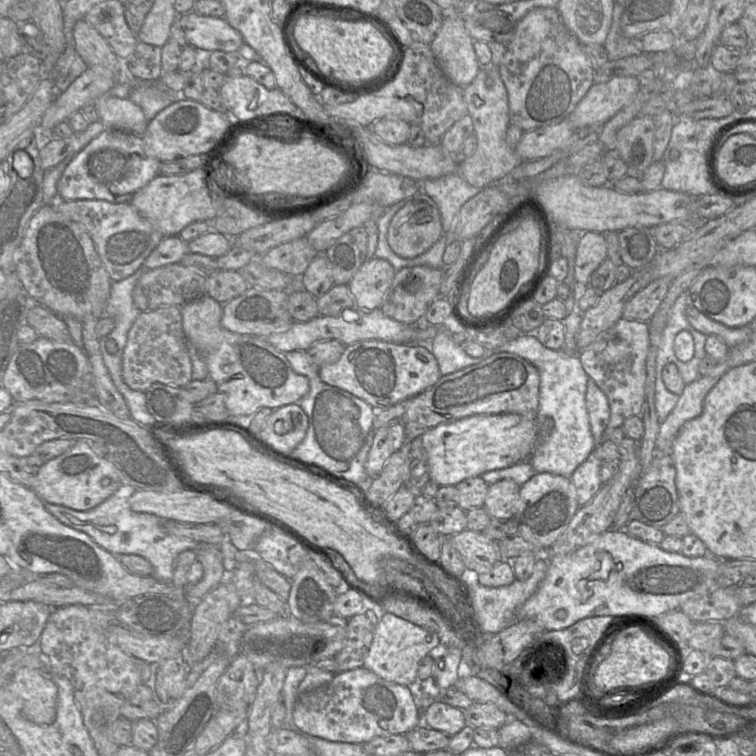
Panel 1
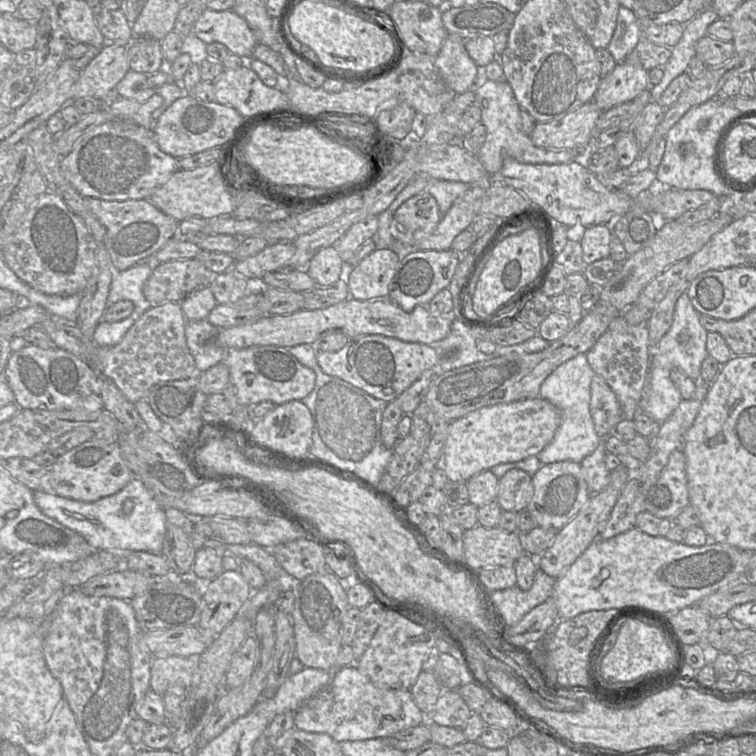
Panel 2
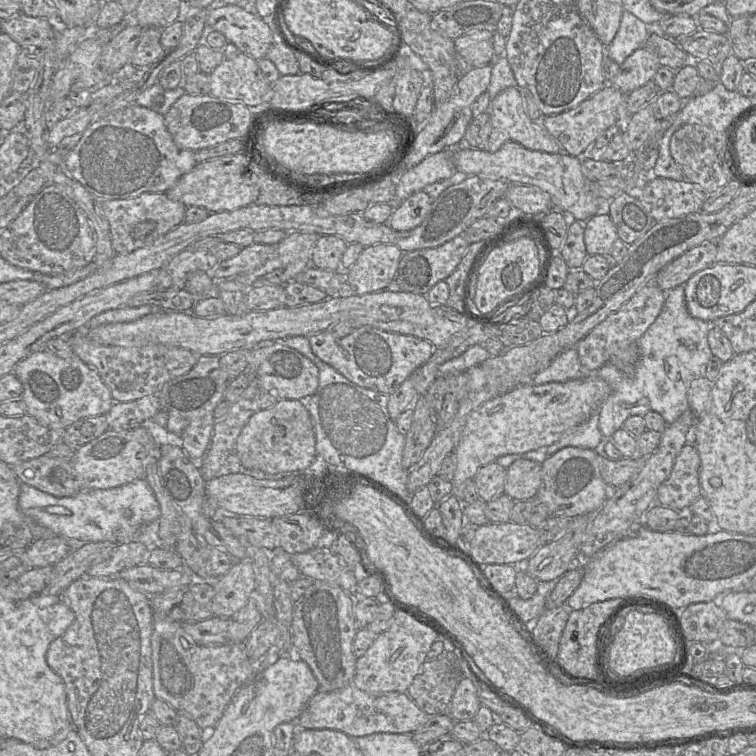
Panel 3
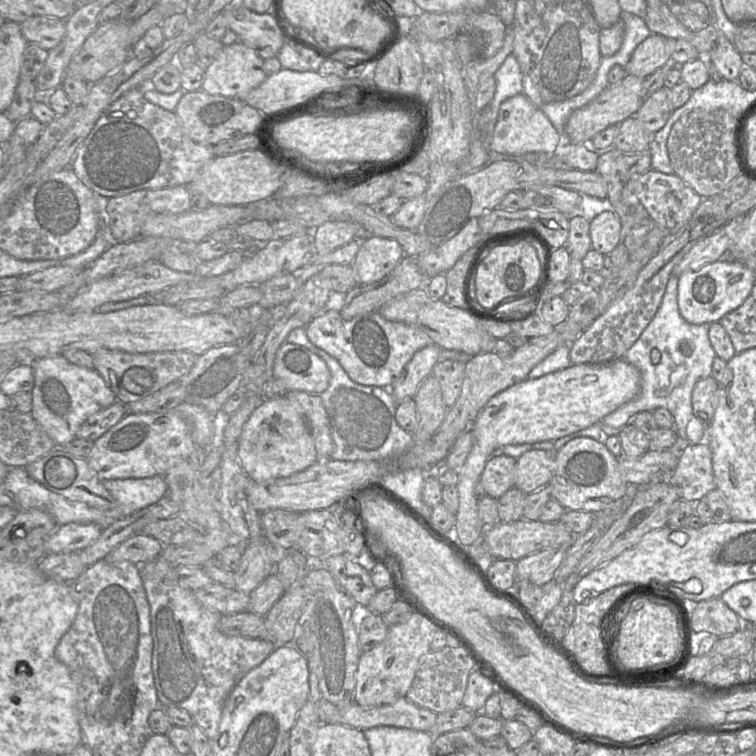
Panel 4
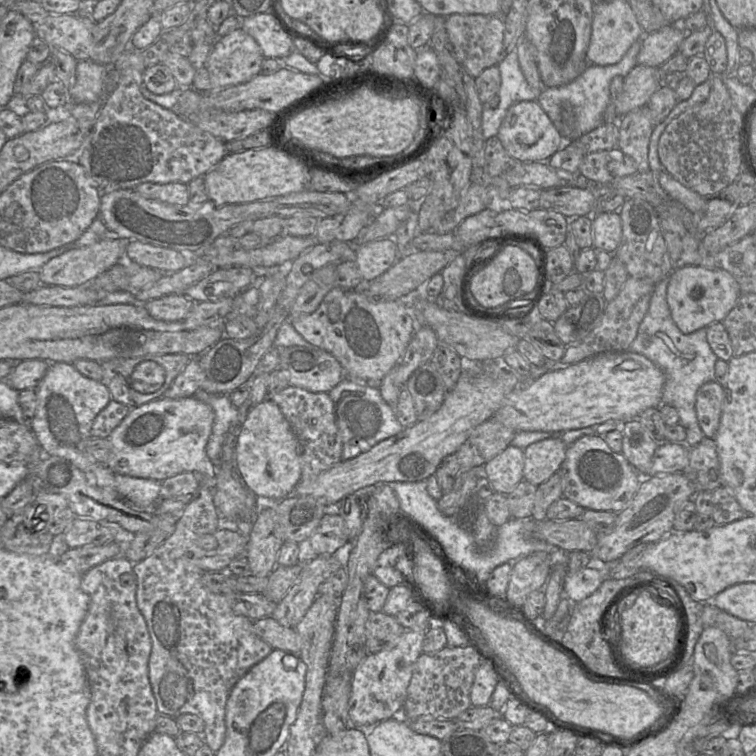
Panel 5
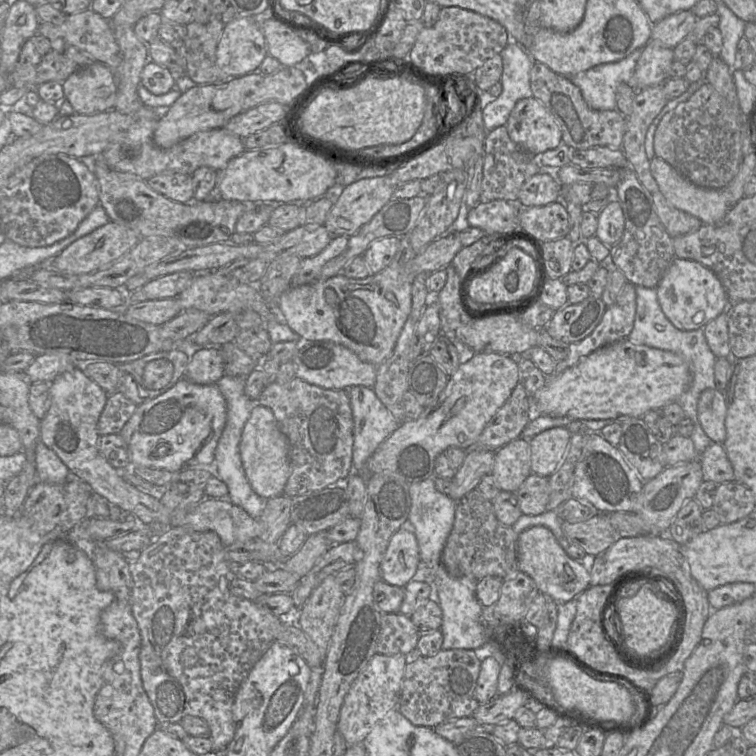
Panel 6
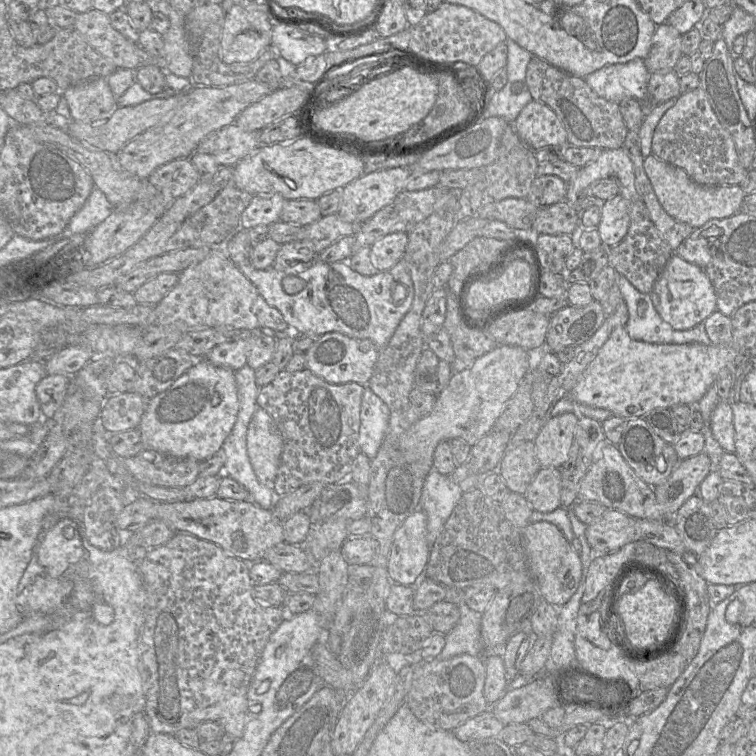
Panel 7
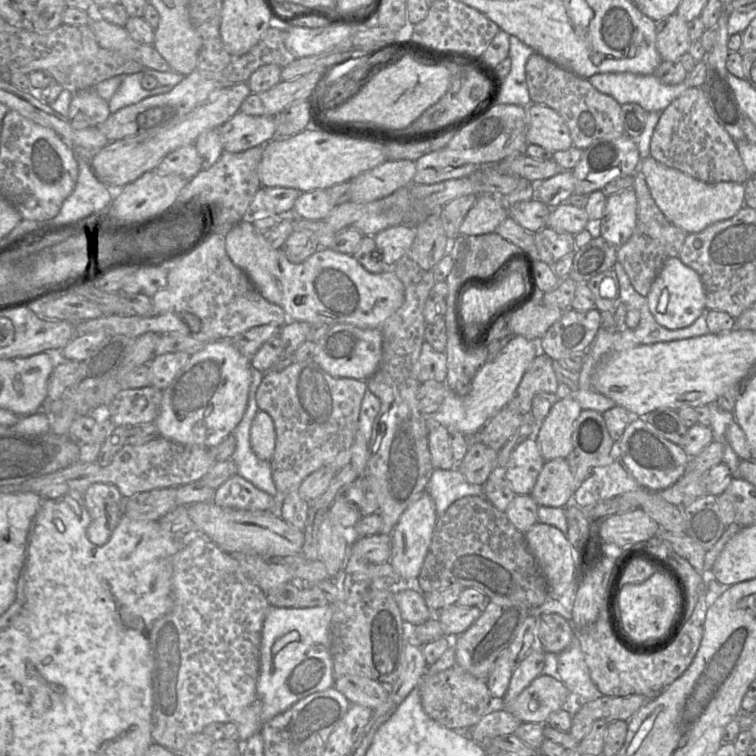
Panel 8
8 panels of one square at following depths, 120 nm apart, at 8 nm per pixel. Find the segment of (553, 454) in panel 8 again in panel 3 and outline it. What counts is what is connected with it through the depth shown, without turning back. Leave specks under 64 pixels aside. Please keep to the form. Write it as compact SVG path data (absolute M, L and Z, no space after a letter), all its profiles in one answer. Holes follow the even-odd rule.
M520 458L507 468L504 493L514 501L534 498L541 484L542 464Z

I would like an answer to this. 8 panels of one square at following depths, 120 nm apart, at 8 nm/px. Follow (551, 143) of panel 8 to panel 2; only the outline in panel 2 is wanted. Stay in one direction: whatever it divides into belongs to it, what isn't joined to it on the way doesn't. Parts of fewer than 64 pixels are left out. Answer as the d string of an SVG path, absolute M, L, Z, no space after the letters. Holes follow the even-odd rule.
M480 79L474 90L475 99L473 104L481 109L480 122L486 129L485 142L478 152L477 157L490 175L495 174L502 168L506 158L512 158L525 164L562 164L574 160L582 160L591 152L591 145L585 146L584 149L571 150L546 150L535 146L530 136L522 131L521 107L508 82Z

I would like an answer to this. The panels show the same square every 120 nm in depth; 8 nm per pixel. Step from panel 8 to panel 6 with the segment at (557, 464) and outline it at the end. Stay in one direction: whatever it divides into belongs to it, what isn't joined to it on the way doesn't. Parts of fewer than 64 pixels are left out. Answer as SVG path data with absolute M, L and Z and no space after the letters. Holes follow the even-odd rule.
M531 473L515 492L522 514L536 516L544 513L549 493L549 479Z

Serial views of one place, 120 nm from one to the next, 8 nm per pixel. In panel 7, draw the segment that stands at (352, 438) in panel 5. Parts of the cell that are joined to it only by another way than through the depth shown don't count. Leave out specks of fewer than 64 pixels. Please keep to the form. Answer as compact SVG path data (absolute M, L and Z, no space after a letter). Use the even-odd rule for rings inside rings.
M365 386L359 428L359 448L370 460L374 459L388 429L390 410L370 387Z

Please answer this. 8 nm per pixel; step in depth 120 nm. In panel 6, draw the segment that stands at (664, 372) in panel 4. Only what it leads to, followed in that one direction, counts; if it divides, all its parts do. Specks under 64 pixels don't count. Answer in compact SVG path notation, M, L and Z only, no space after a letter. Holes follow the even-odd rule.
M635 286L636 289L636 314L634 325L627 339L635 345L646 345L666 351L671 351L681 356L687 363L691 381L686 391L678 398L677 402L684 410L686 416L694 424L694 431L690 438L692 439L698 455L712 443L712 440L706 435L699 421L697 406L700 394L706 389L716 388L714 366L717 357L709 348L704 335L704 329L682 331L677 329L666 317L657 297L656 288L645 288Z

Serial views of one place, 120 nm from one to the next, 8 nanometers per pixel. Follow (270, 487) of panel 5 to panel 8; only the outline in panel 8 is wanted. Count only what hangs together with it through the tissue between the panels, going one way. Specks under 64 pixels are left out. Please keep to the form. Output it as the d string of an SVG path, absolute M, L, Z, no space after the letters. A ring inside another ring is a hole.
M260 409L251 424L250 444L259 459L271 461L276 445L276 430L271 416Z

